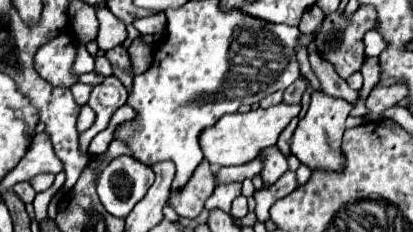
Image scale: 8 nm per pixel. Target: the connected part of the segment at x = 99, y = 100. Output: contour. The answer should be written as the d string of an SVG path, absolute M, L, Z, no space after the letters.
M106 77L104 83L94 87L88 105L96 111L98 117L96 117L96 123L80 137L80 149L84 153L88 153L88 145L90 145L92 137L108 127L114 111L120 109L126 103L126 99L128 99L128 91L126 91L126 87L120 85L120 81L116 77Z

